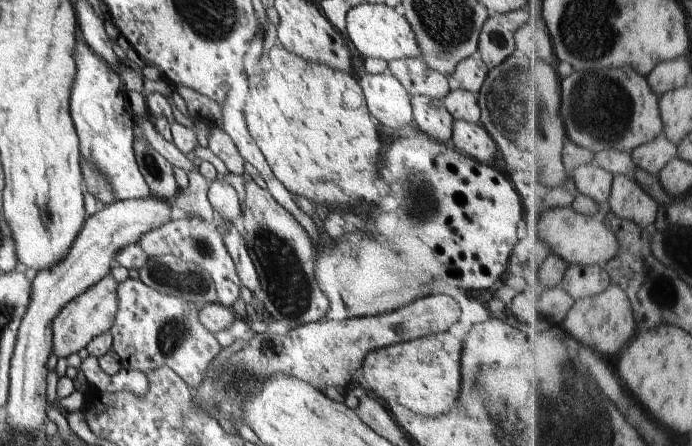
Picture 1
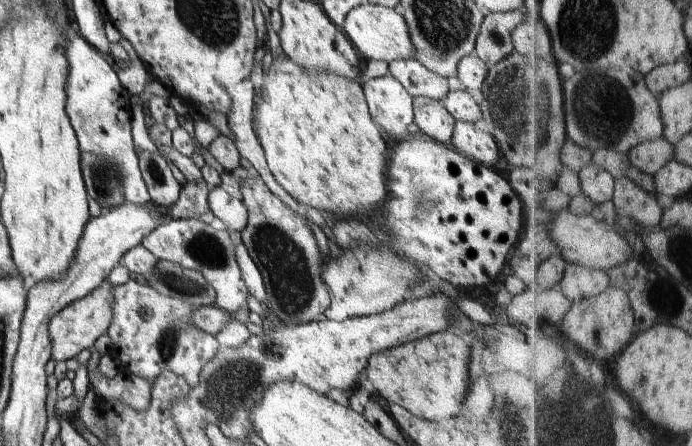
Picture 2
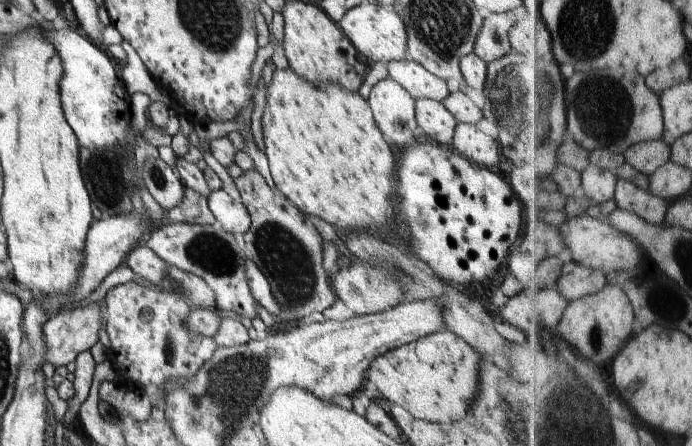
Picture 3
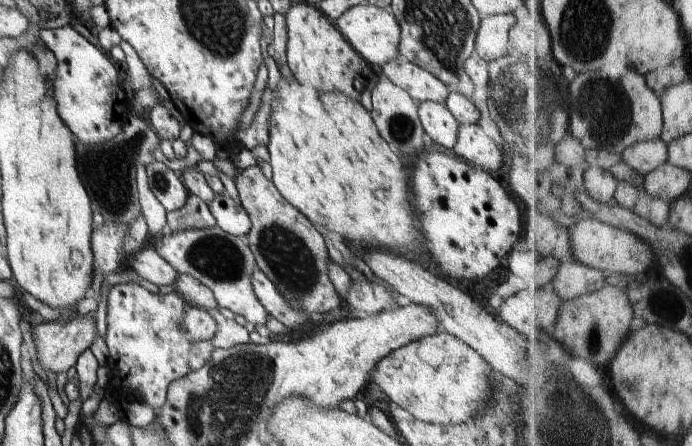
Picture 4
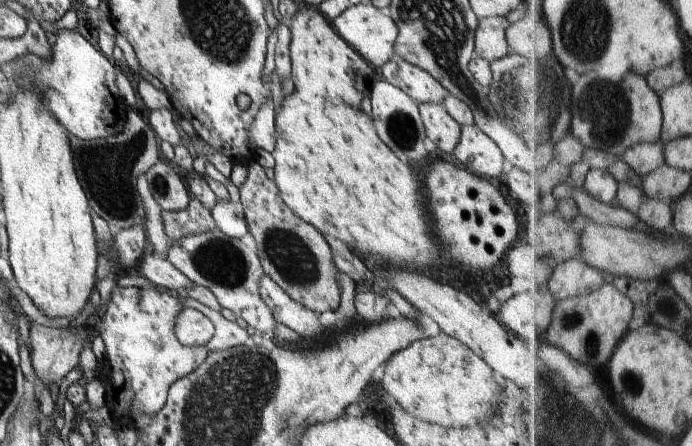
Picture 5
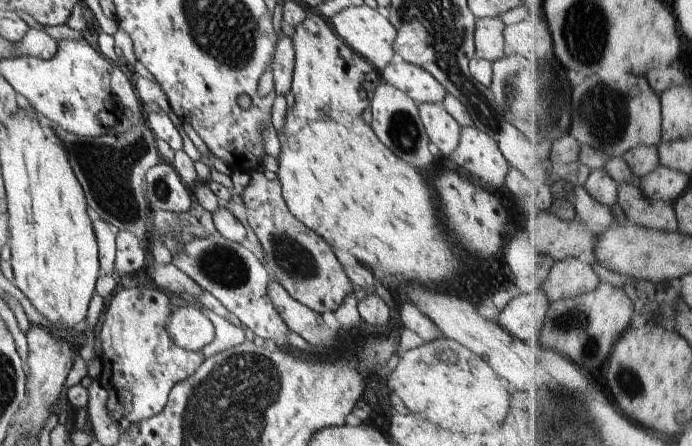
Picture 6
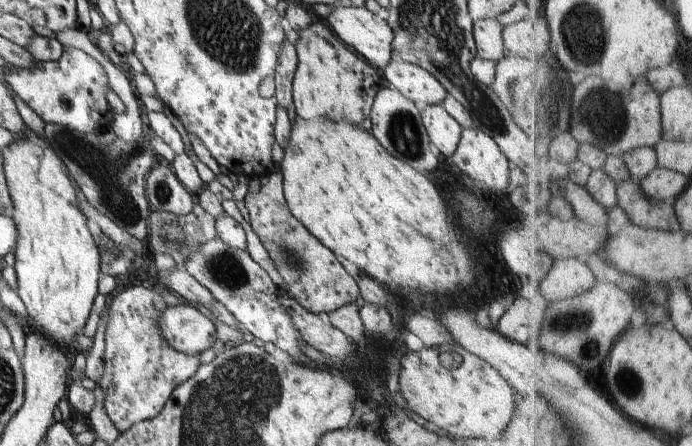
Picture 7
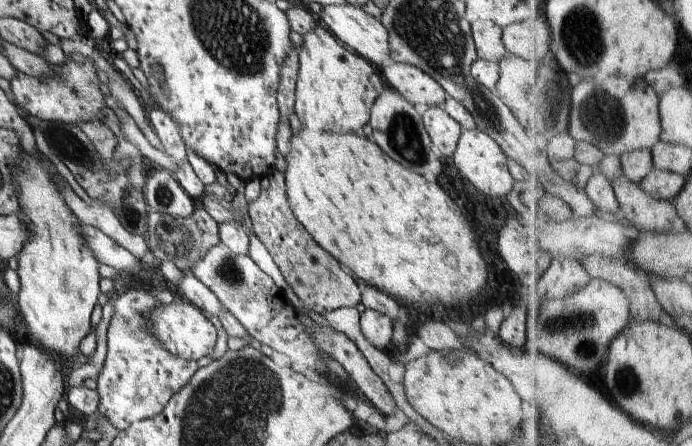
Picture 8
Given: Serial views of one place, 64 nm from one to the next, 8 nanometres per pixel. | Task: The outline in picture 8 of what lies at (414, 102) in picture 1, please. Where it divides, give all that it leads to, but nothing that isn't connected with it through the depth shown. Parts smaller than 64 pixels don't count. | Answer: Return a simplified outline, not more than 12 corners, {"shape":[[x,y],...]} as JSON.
{"shape":[[443,106],[428,107],[422,118],[432,144],[452,157],[460,124]]}

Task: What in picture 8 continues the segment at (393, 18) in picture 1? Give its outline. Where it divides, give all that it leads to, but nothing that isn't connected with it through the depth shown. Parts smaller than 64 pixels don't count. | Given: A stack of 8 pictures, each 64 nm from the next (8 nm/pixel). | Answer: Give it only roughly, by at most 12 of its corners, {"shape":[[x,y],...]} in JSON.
{"shape":[[328,5],[317,16],[378,69],[391,56],[389,30],[362,7]]}

